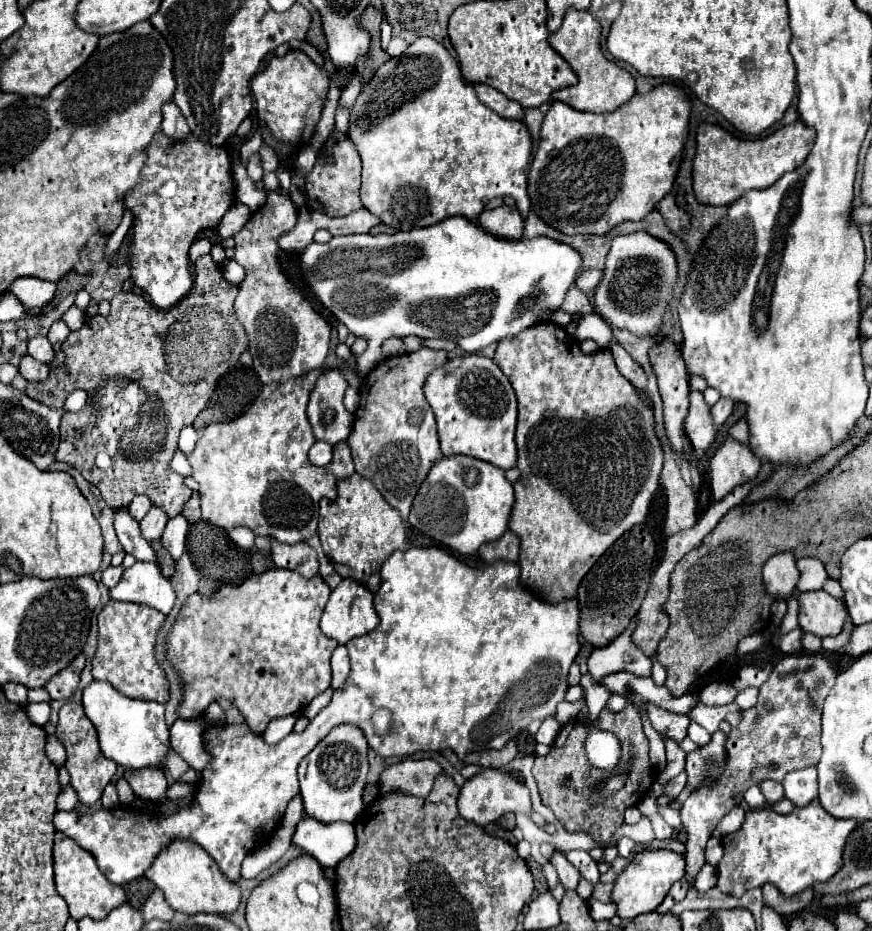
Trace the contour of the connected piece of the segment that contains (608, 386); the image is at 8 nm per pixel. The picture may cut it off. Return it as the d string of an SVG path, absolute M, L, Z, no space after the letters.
M541 322L537 326L531 326L529 330L523 330L521 334L507 338L505 342L497 344L493 362L503 370L503 374L513 384L513 390L517 394L519 402L519 422L517 422L517 468L521 472L521 478L513 482L515 488L515 506L509 520L509 530L513 530L521 538L521 582L529 586L531 590L537 590L537 594L543 594L543 598L551 602L559 602L561 598L571 598L577 594L577 586L583 580L583 576L589 572L589 568L603 556L603 552L621 538L627 530L631 530L637 524L645 522L651 498L655 490L659 488L659 476L663 468L663 450L661 440L655 432L655 410L653 406L645 404L637 392L637 388L617 370L615 358L611 350L599 348L593 354L583 354L579 350L577 338L567 334L561 326L553 322Z

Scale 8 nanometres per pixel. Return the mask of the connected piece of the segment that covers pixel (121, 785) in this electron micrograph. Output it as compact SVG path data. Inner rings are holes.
M119 778L115 786L117 786L117 792L119 792L119 800L121 800L121 804L129 804L129 802L135 798L135 794L133 794L131 786L125 782L125 778Z

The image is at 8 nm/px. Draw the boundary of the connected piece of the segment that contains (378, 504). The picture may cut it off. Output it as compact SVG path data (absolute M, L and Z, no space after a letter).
M353 474L337 482L337 492L337 500L321 500L317 534L321 538L322 548L341 578L359 580L371 592L377 592L381 586L379 570L383 562L395 550L407 550L405 524L397 510L385 502L373 482L361 474Z

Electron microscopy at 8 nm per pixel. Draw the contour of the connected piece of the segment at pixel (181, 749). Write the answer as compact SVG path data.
M196 718L193 720L175 720L175 724L171 726L171 746L173 750L183 756L189 766L193 766L193 770L203 772L213 756L203 748L203 729L208 724L206 720Z

